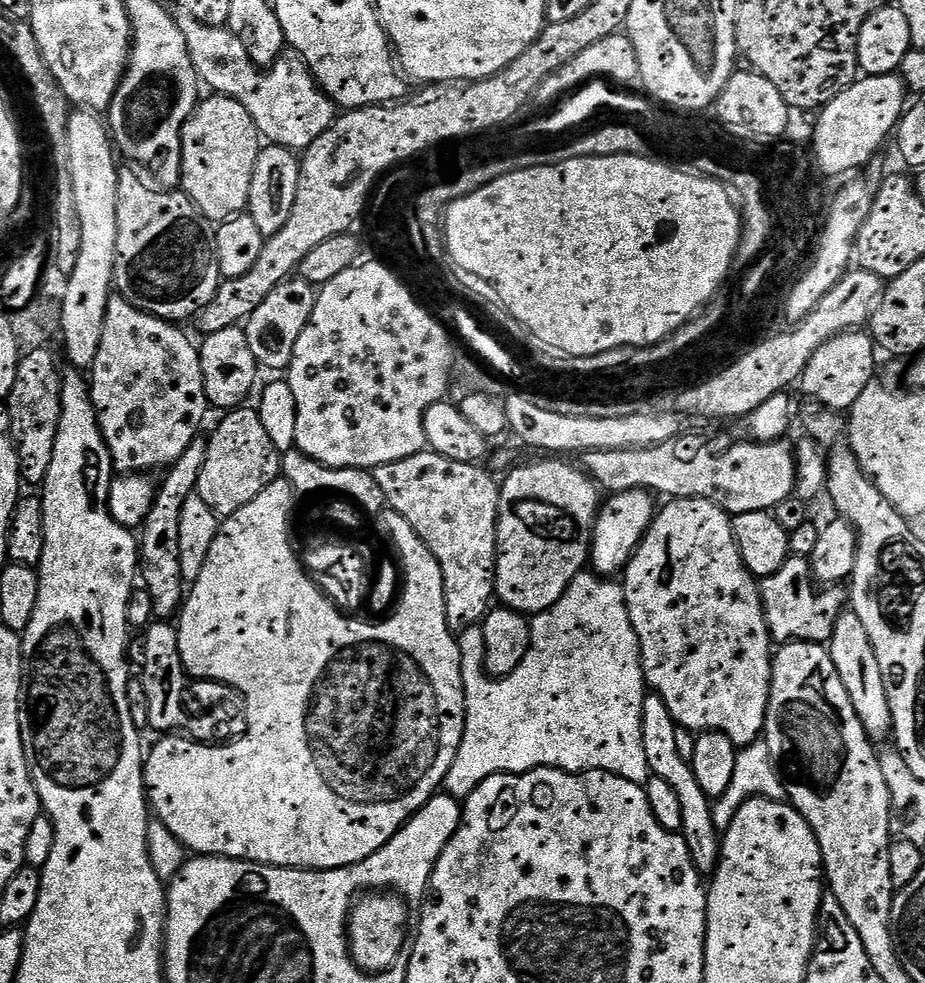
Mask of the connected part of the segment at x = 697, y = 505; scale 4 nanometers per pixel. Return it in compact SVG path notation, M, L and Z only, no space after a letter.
M673 499L665 504L668 505L665 508L663 505L653 516L648 533L640 539L640 545L622 573L624 601L628 607L632 628L640 643L640 659L644 661L644 678L647 687L666 702L670 714L679 727L686 728L693 734L721 732L726 734L730 738L730 742L734 742L737 746L747 746L761 739L770 698L770 686L772 685L774 641L768 634L764 604L760 601L760 585L757 577L753 576L742 562L742 554L738 550L732 529L732 516L729 513L724 512L709 500Z

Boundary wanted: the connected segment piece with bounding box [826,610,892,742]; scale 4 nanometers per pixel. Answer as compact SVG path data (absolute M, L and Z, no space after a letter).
M851 610L841 612L834 626L834 634L827 641L828 653L832 656L834 666L842 678L842 686L850 694L850 702L854 702L854 710L873 741L889 739L892 731L892 715L890 702L886 698L886 686L882 682L882 670L878 666L878 658L874 654L874 646L870 646L870 634L866 634L866 626L862 626L862 618Z

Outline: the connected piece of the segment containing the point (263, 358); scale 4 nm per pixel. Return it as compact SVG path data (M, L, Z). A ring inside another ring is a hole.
M289 278L274 290L270 290L262 306L258 306L258 310L248 316L243 325L246 342L250 342L250 350L261 369L269 368L276 372L272 374L280 374L287 369L294 354L294 342L298 342L298 334L306 330L310 314L314 314L317 295L317 289L313 285L299 278Z

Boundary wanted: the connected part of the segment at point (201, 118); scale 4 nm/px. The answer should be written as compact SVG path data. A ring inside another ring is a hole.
M212 94L201 99L192 117L184 124L180 135L180 182L179 187L192 199L194 206L209 222L223 222L239 216L248 207L250 182L254 178L254 166L262 147L262 137L256 128L250 110L229 96Z

